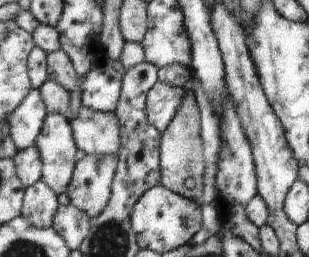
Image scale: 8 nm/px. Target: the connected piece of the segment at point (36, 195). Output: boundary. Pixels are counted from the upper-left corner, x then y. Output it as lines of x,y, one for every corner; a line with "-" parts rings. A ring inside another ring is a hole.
41,180
24,189
19,216
36,228
51,228
58,210
57,195

